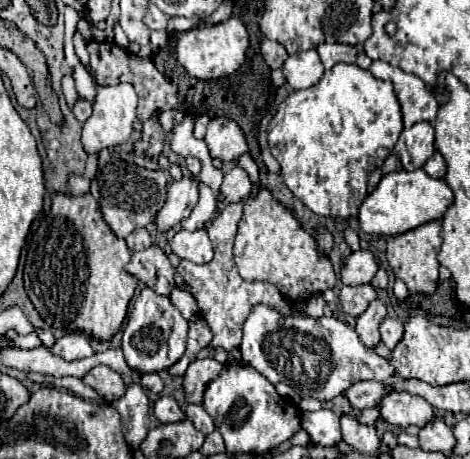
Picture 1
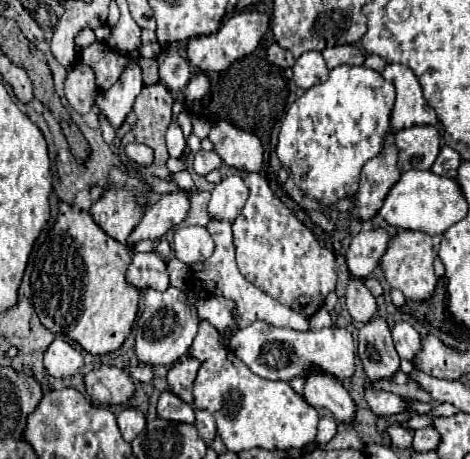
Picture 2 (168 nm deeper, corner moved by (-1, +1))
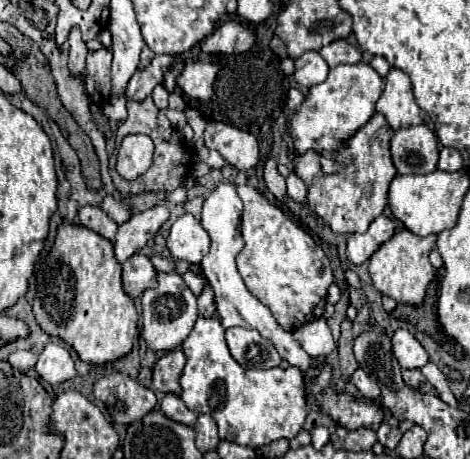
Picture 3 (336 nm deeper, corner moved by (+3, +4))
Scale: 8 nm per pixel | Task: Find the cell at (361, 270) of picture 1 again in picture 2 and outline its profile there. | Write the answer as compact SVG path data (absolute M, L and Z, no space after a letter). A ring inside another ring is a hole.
M373 228L353 236L345 256L349 272L357 278L367 278L379 264L381 256L385 254L387 244L389 244L389 232L385 228Z

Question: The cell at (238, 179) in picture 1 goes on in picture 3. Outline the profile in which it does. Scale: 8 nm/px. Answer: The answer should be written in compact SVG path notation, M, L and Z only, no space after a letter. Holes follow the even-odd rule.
M221 183L217 185L217 189L211 191L211 195L205 199L203 209L201 209L201 225L203 229L209 233L211 237L211 249L209 253L203 257L201 267L203 273L215 293L215 307L217 307L217 315L219 321L223 325L223 329L229 327L247 327L247 329L257 329L265 339L269 339L275 349L279 351L279 355L289 361L289 365L297 367L303 373L305 383L313 383L313 379L317 379L317 371L321 371L323 363L317 357L305 355L305 351L301 351L301 343L297 343L297 339L293 339L291 331L285 331L271 315L271 311L259 301L255 299L249 289L245 287L237 267L235 267L235 257L239 255L239 251L243 249L243 239L239 233L239 219L243 213L243 203L237 195L237 185L233 183Z

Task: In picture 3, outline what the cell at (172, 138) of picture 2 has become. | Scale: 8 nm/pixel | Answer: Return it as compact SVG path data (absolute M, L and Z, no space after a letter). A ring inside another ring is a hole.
M157 85L157 87L155 87L155 91L151 93L151 97L153 97L153 101L155 101L155 105L157 105L159 109L167 109L167 107L169 107L169 103L167 103L169 93L165 91L165 87L163 87L163 85Z

